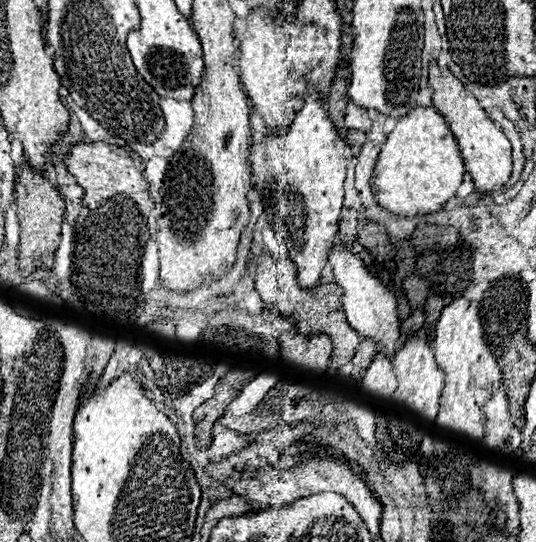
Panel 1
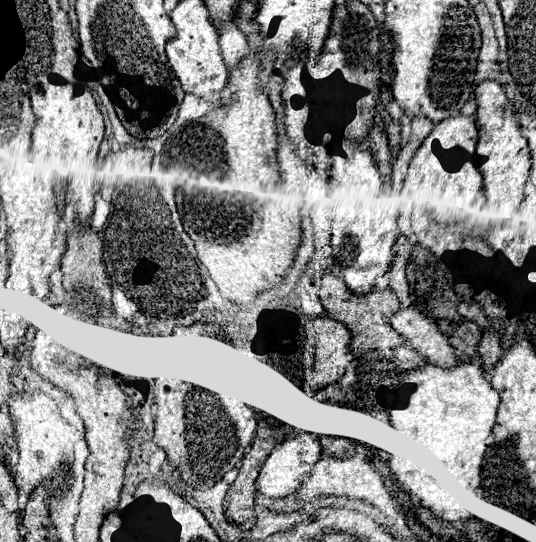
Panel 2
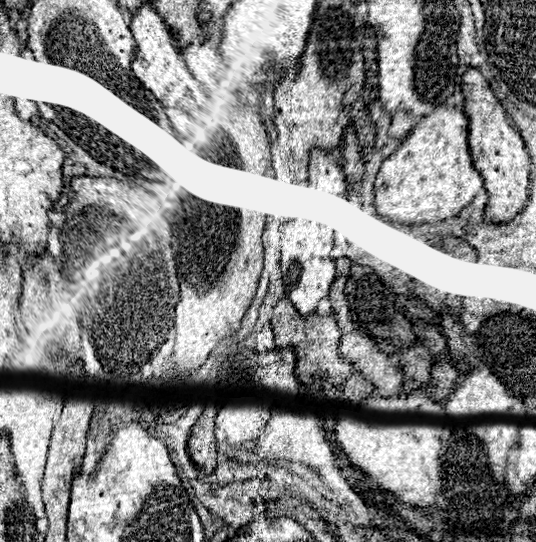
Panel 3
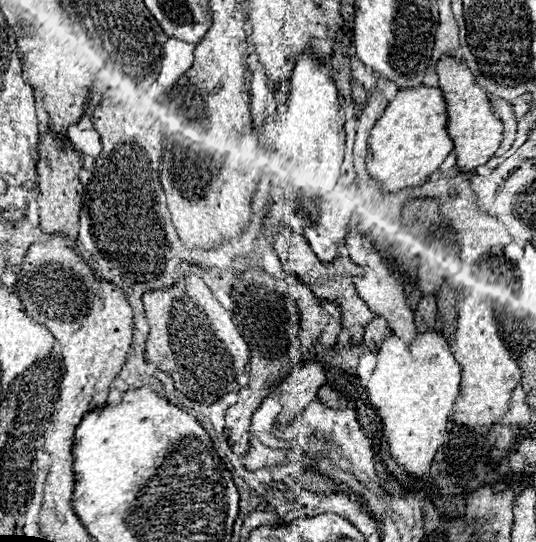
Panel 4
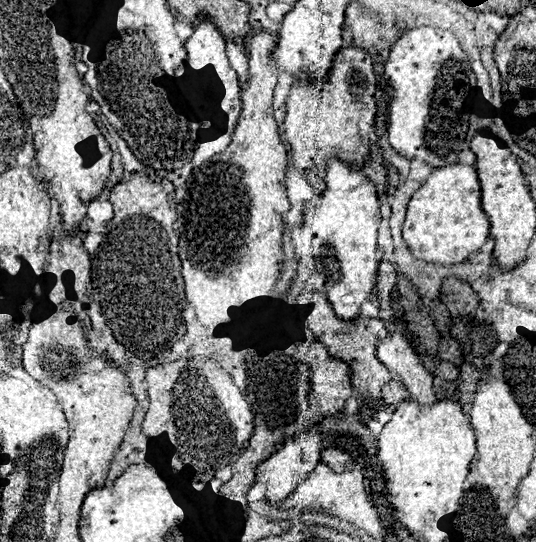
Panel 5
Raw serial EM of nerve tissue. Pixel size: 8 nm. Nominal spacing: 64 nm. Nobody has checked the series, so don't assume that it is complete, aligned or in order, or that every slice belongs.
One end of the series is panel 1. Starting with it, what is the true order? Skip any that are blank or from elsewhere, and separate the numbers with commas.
1, 4, 5, 2, 3

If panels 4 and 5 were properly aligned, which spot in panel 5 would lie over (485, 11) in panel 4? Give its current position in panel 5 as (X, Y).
(521, 69)

